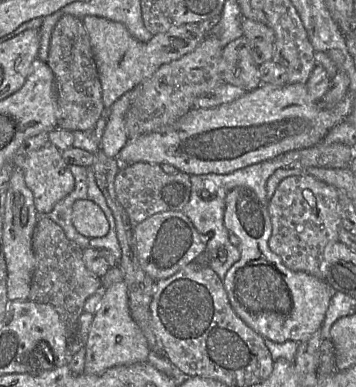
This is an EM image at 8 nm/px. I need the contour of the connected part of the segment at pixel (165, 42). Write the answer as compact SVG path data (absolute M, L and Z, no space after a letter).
M85 16L81 21L90 38L106 110L124 93L150 78L160 66L193 51L207 36L197 23L189 23L153 35L148 42L140 42L131 36L122 23L97 16Z

